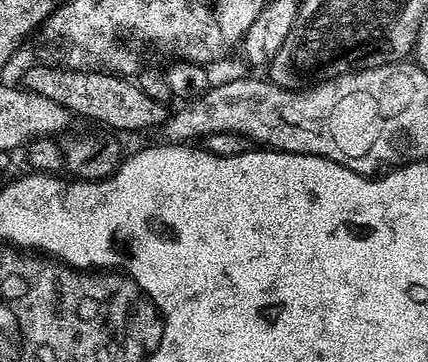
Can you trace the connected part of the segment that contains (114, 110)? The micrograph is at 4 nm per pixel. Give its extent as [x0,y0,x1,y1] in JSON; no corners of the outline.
[21,64,168,130]

